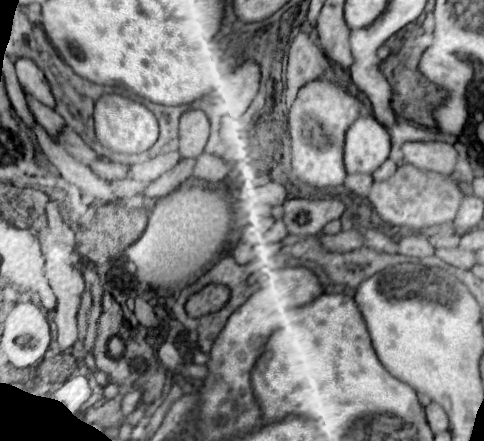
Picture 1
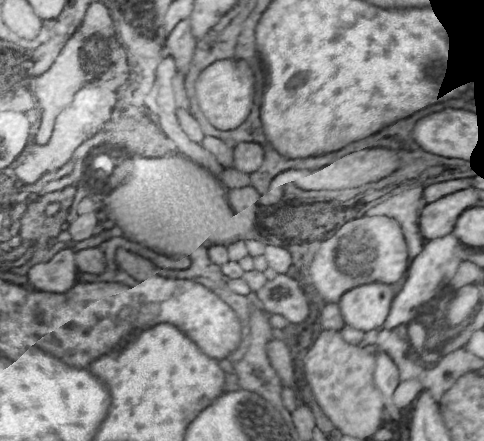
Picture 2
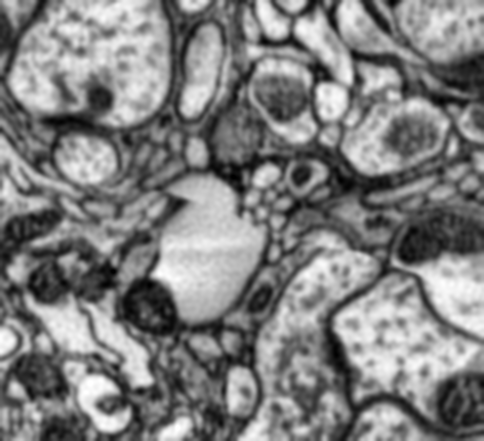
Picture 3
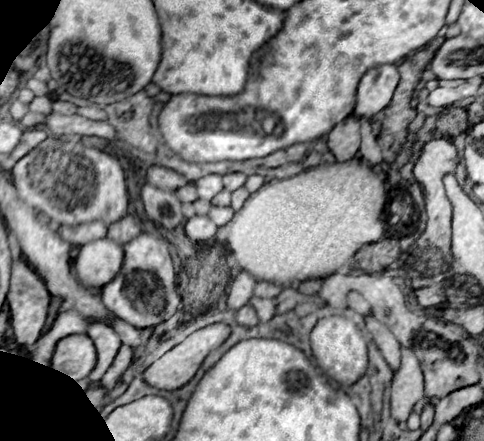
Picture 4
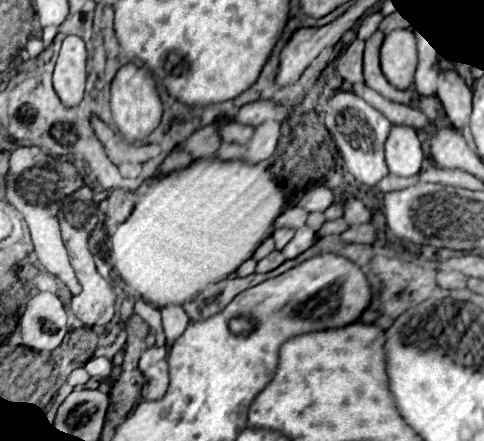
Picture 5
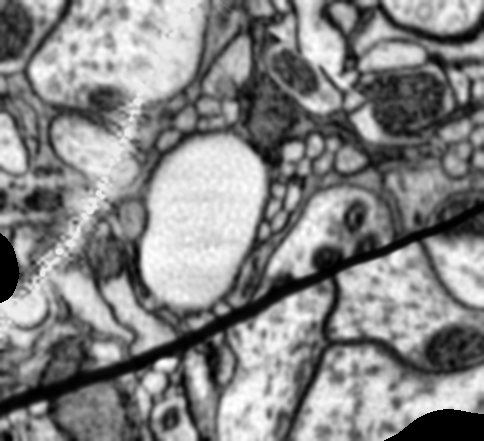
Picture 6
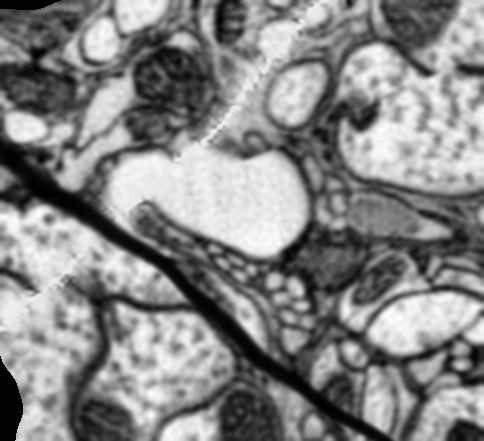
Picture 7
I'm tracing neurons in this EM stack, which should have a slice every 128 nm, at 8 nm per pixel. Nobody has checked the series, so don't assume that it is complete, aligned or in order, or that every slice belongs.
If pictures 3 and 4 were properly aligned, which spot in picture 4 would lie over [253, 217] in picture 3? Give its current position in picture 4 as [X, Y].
[235, 204]

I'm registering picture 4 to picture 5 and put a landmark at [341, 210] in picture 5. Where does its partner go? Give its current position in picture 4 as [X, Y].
[169, 208]

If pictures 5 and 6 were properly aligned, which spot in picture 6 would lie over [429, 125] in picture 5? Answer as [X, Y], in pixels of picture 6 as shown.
[338, 19]

